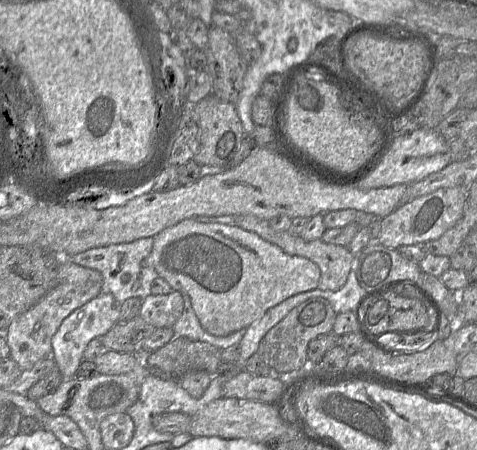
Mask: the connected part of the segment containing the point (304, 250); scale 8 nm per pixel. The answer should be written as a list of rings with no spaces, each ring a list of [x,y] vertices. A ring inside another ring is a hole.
[[[253,215],[233,216],[235,216],[235,225],[232,226],[255,232],[263,239],[279,246],[287,254],[305,257],[316,263],[321,271],[319,289],[337,291],[346,283],[354,259],[354,254],[347,246],[326,243],[322,239],[307,241],[301,235],[293,235],[288,231],[275,231],[270,227],[268,220]]]

